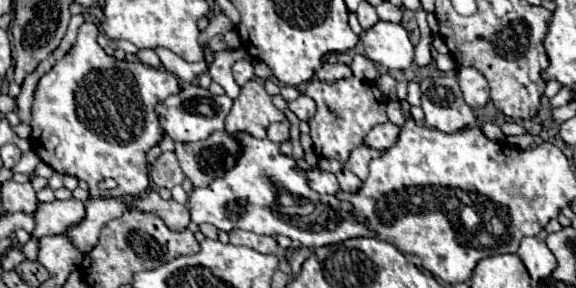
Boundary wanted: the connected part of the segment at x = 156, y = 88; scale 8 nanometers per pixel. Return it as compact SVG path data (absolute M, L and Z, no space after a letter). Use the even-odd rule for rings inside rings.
M84 22L78 30L78 38L72 50L60 62L56 62L48 74L40 78L32 102L30 144L32 150L40 156L40 160L44 160L56 172L70 174L76 176L78 180L88 182L90 194L94 198L136 196L146 192L150 184L146 152L152 146L156 146L164 136L154 106L164 98L178 94L180 86L176 76L162 68L152 68L142 62L126 62L108 56L100 48L96 38L98 38L98 26L94 22ZM108 178L116 182L116 188L102 190L100 182Z

